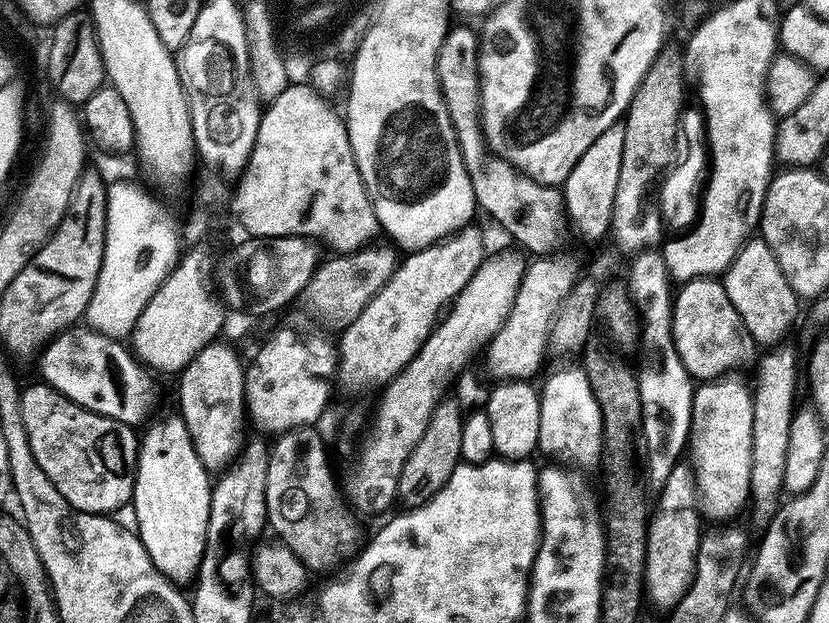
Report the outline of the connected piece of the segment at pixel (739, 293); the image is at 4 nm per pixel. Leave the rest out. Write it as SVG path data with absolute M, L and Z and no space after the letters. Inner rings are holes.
M763 238L744 241L730 266L723 272L722 283L730 302L734 302L734 310L738 310L746 330L750 330L757 345L775 346L785 339L784 335L796 320L798 297L790 282L786 282L786 274L782 274L782 266L778 266L774 250L770 250Z

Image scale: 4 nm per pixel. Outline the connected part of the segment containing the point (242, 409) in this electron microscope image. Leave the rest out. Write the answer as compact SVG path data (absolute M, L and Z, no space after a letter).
M213 342L206 345L202 351L195 356L195 358L186 365L184 371L179 373L178 380L180 380L180 408L178 408L178 415L184 419L186 430L190 434L190 442L194 446L194 450L198 454L198 458L202 462L202 466L208 469L209 473L216 474L228 467L229 464L236 458L238 451L242 446L242 439L240 434L244 430L244 416L246 418L246 401L244 398L244 374L246 371L245 361L240 361L240 356L228 344L220 344L221 342Z

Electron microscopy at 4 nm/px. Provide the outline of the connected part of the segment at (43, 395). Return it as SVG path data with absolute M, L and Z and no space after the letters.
M37 382L20 394L18 423L24 427L28 448L44 471L44 480L54 482L58 494L77 512L112 512L129 503L136 481L138 432L132 424L92 413L45 382Z

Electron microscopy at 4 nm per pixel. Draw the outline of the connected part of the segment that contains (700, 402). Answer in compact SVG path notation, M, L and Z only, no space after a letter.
M725 374L715 380L697 383L692 394L691 459L694 461L700 510L712 522L724 522L735 517L732 515L749 499L753 389L736 376L739 375Z

